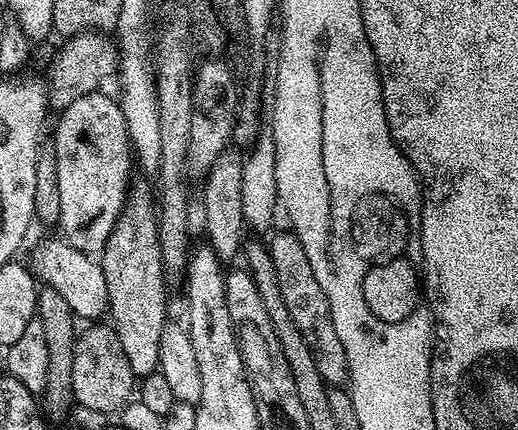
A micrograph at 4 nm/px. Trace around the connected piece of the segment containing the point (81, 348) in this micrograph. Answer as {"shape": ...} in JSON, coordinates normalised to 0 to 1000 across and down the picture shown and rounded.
{"shape":[[[187,749],[147,784],[137,916],[143,937],[176,958],[222,958],[259,923],[264,881],[220,760]]]}

